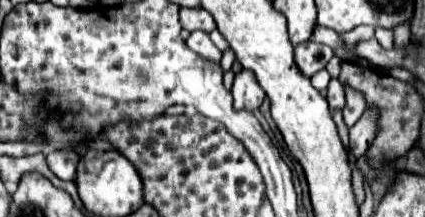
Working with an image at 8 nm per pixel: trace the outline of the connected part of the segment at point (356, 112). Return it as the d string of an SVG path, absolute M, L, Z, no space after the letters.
M345 88L347 92L347 104L343 108L343 120L345 120L345 126L351 128L365 112L365 100L361 98L361 94L353 94L353 90Z

